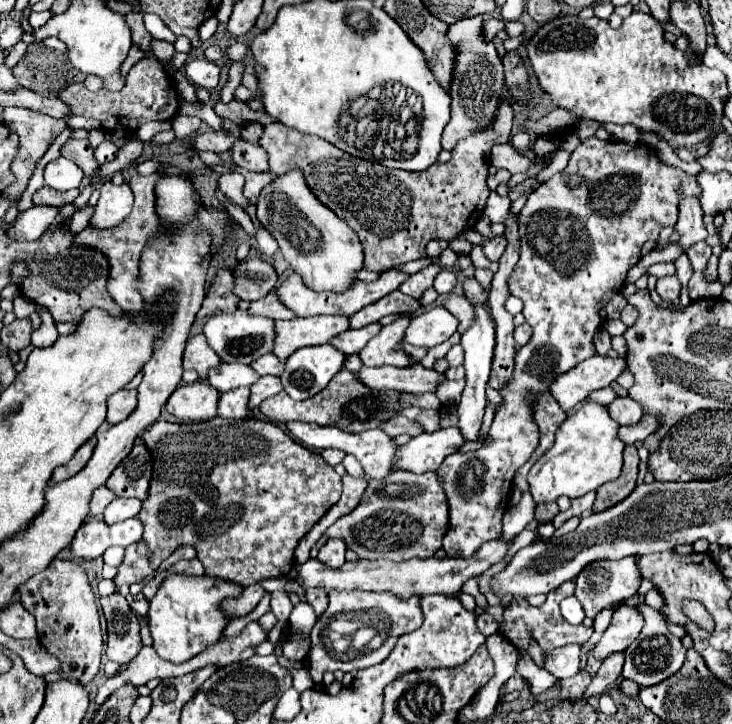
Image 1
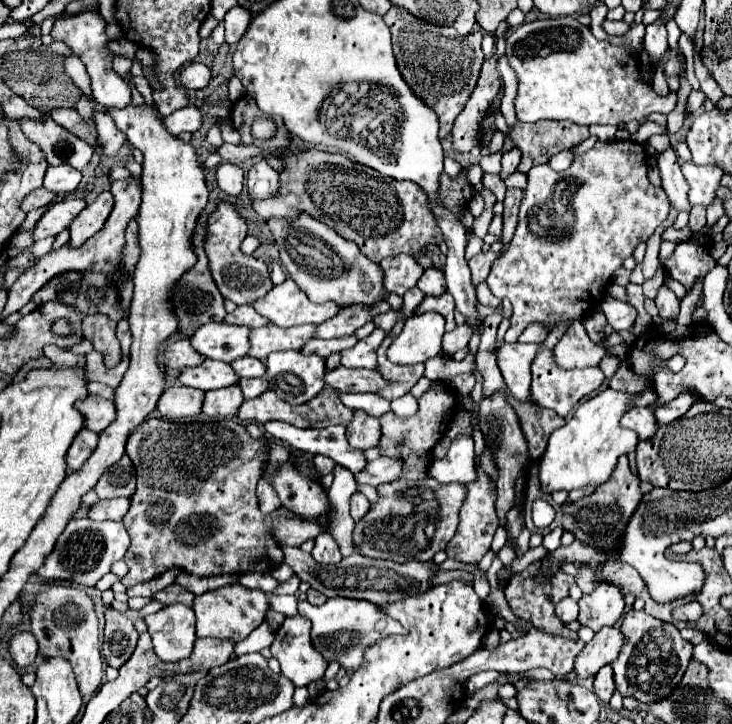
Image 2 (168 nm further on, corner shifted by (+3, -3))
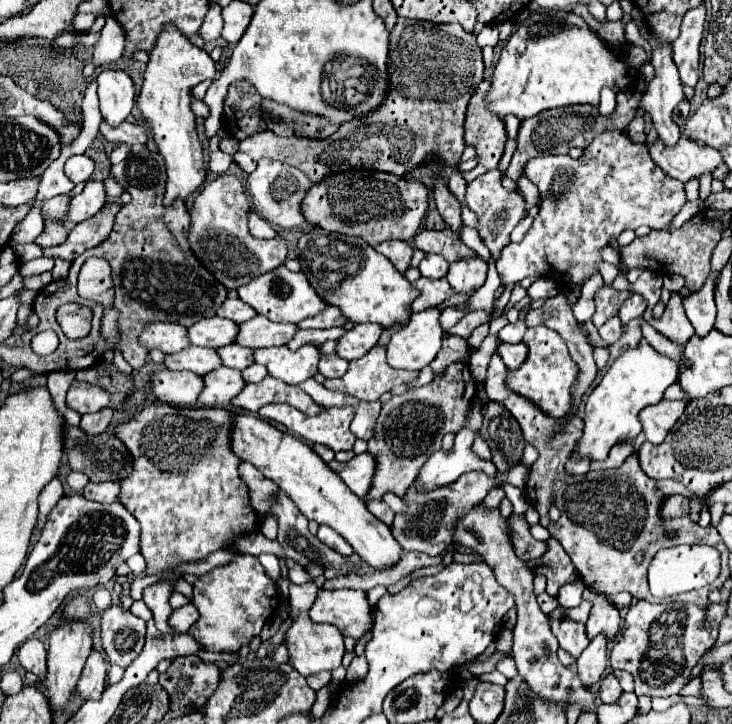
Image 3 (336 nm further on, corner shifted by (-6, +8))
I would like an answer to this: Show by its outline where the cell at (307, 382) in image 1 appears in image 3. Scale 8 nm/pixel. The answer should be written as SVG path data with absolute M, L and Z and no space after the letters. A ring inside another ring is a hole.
M286 346L254 350L254 362L264 364L268 374L286 384L300 384L318 372L318 348L302 346L290 352Z

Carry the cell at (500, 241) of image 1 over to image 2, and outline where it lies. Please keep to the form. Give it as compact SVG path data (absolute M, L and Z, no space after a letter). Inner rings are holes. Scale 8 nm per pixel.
M489 249L487 253L479 253L479 255L475 255L475 257L469 261L469 269L471 269L471 273L473 273L473 283L479 285L481 281L487 279L487 275L489 275L491 265L493 265L495 259L497 259L497 253Z

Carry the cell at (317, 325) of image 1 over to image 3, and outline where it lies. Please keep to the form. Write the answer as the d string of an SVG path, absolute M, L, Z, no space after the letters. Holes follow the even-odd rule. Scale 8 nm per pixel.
M254 316L252 320L238 324L238 336L234 342L252 350L266 346L282 346L290 340L290 336L294 336L296 330L296 324L274 324L264 316Z

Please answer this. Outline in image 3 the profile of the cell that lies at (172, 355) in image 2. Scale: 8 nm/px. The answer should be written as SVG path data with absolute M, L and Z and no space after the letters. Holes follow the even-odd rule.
M170 322L146 324L142 334L138 336L138 342L144 348L156 348L164 354L180 352L182 348L190 346L190 342L186 340L186 328L182 328L180 324L170 324Z

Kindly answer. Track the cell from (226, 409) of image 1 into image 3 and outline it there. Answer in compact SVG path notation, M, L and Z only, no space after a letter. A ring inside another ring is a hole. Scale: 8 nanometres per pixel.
M220 366L202 376L204 390L198 396L200 406L226 406L246 386L238 370Z

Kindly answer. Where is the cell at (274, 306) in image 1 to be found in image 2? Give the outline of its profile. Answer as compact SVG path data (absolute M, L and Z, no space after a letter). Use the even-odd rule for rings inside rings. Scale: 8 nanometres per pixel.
M241 305L241 307L237 307L233 313L229 313L225 317L225 323L231 323L231 325L247 325L247 327L255 329L255 327L269 325L269 319L265 319L263 315L259 315L251 305Z

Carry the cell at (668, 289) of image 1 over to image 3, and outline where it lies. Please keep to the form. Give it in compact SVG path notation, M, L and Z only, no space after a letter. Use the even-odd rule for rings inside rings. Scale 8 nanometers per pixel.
M672 294L664 314L660 320L652 320L650 322L660 334L664 334L670 342L678 344L678 346L686 346L688 340L694 336L694 328L688 322L684 308L682 308L682 298L678 294Z

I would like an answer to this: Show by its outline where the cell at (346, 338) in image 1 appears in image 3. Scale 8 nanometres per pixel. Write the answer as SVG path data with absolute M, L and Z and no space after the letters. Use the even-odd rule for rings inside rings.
M330 328L330 330L296 330L296 334L292 336L292 340L286 344L290 350L298 350L304 344L312 344L318 346L326 340L338 340L338 336L342 336L344 328Z

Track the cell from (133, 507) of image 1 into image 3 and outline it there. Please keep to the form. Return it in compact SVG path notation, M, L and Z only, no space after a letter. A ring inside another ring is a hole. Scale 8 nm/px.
M108 480L108 482L100 482L100 484L88 482L88 484L84 486L84 490L82 490L82 496L84 496L86 500L106 504L106 502L114 502L116 496L118 496L118 492L120 492L118 482L114 482L114 484L110 484L110 480Z

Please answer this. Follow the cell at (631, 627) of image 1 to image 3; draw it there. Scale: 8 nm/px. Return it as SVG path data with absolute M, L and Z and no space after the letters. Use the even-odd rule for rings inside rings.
M596 636L578 658L578 678L586 688L592 688L606 670L606 638Z

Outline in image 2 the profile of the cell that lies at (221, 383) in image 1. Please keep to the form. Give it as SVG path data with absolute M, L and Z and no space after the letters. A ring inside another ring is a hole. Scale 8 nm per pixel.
M207 359L199 367L189 367L189 369L181 371L181 377L179 377L179 381L183 385L203 389L203 391L213 391L213 389L237 385L239 379L241 377L233 371L233 367L229 363L211 361L211 359Z

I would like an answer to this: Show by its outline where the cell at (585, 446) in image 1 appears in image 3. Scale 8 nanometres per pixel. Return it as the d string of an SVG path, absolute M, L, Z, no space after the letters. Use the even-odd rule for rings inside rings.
M640 340L638 346L622 352L614 364L606 370L604 378L600 380L600 384L594 388L594 392L588 396L588 402L586 402L586 418L584 418L584 434L582 438L578 440L578 446L572 454L572 458L584 458L584 456L590 456L592 460L606 460L608 458L608 452L614 444L618 442L626 442L626 440L632 440L636 438L640 432L642 432L642 424L640 424L640 410L650 406L650 404L658 404L664 396L664 390L674 384L678 378L678 364L670 358L670 356L664 356L664 354L658 354L646 340Z

